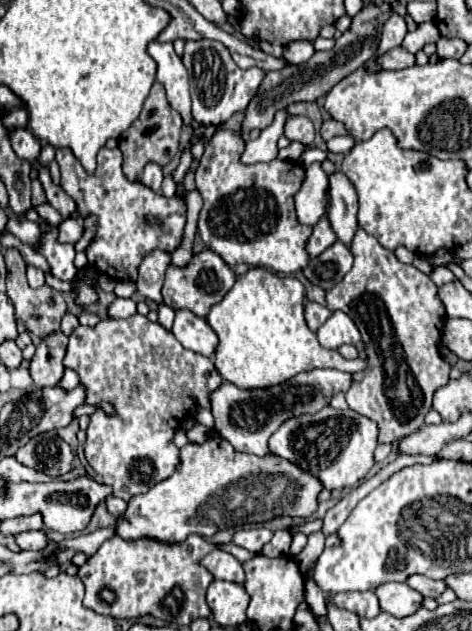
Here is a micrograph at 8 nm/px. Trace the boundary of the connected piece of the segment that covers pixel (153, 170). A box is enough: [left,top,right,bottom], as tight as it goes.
[140,163,164,191]

